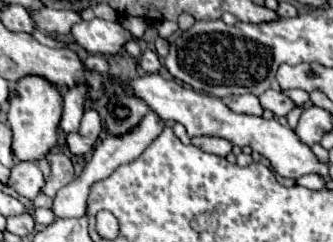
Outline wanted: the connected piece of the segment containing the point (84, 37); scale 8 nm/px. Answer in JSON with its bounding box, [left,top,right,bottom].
[72,17,132,55]

